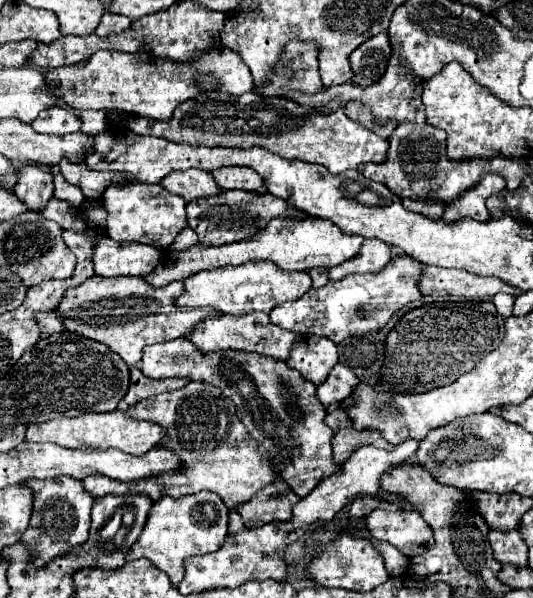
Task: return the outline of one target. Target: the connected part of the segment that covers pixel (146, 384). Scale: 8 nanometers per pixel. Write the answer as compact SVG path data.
M132 369L130 389L128 389L124 401L126 401L126 405L134 405L134 403L138 403L138 401L142 401L142 399L154 397L154 395L158 395L158 393L162 393L162 391L180 389L180 387L184 387L184 385L188 385L188 383L190 383L188 377L182 377L182 379L172 377L172 379L160 379L160 381L156 381L156 379L144 377L138 369Z

